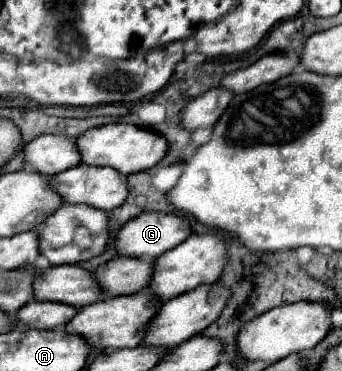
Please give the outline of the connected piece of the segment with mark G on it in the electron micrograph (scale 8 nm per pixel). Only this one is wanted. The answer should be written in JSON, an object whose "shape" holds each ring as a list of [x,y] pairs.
{"shape":[[[141,213],[127,221],[115,235],[115,249],[125,257],[153,257],[177,247],[191,235],[189,223],[177,215]]]}

